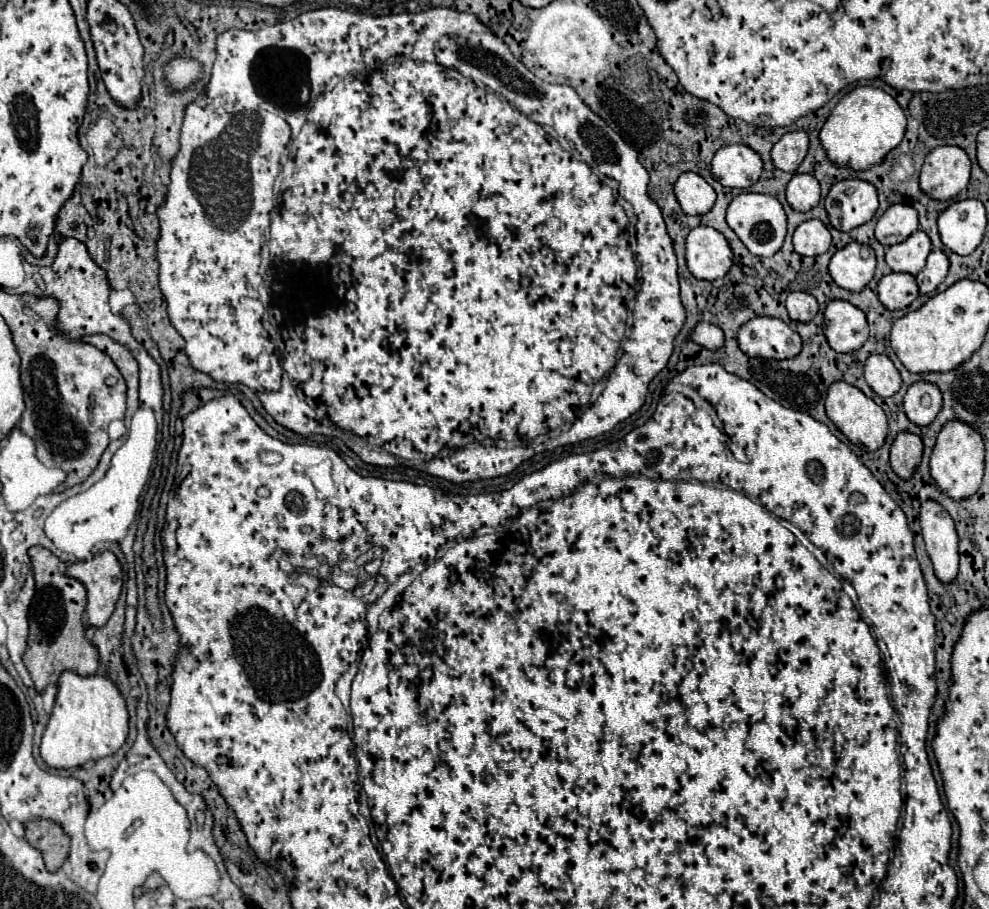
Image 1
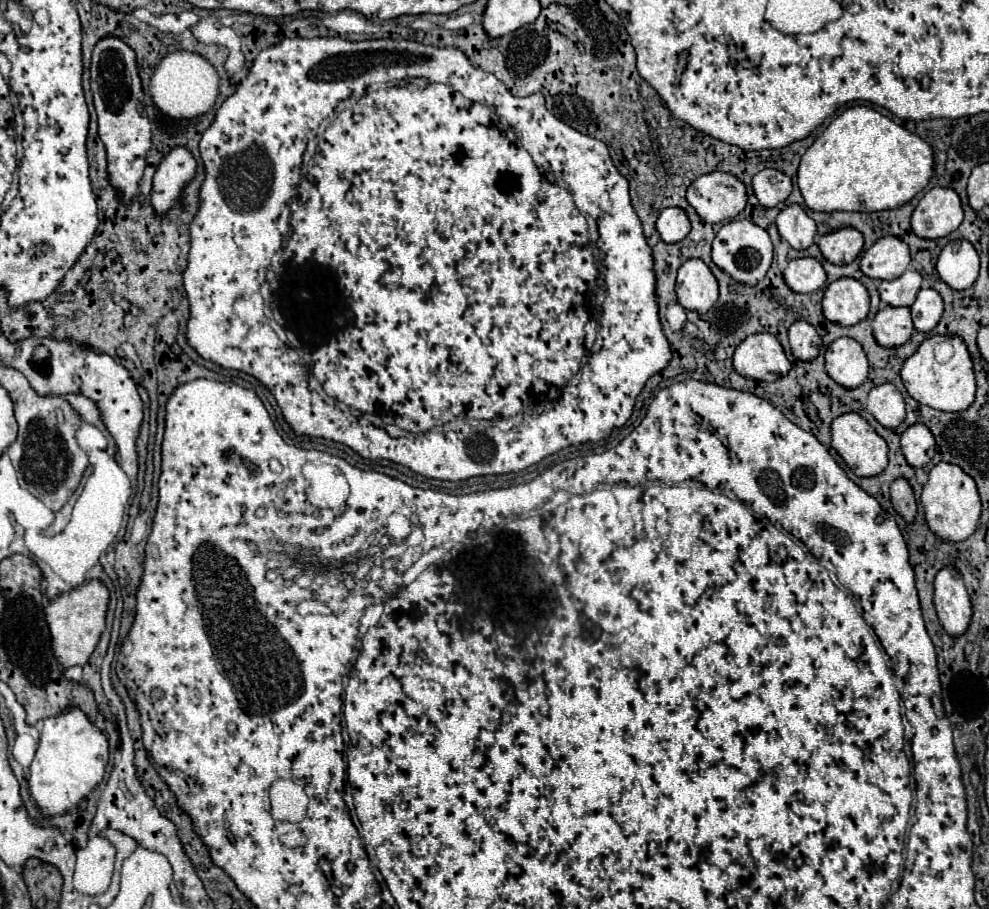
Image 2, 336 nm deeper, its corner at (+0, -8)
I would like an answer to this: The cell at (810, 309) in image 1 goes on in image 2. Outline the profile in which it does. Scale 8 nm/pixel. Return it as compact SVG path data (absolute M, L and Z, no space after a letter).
M794 321L788 329L788 337L790 337L790 347L792 347L794 357L798 357L802 361L810 361L818 355L822 339L812 323Z

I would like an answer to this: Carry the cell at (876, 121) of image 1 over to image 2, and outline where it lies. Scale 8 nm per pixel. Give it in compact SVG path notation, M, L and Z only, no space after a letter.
M856 105L840 113L806 149L798 187L812 211L880 211L908 203L932 177L932 149L918 135L872 107Z

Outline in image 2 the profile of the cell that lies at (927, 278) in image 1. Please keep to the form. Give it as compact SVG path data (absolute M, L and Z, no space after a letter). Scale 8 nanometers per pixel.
M924 287L924 289L920 289L920 293L910 309L912 309L912 321L914 321L916 331L928 333L940 321L944 305L942 305L942 297L936 289Z

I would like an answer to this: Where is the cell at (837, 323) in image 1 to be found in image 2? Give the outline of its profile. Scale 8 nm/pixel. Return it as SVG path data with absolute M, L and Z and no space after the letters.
M850 337L832 341L826 349L826 371L844 387L862 385L868 377L868 359L862 345Z

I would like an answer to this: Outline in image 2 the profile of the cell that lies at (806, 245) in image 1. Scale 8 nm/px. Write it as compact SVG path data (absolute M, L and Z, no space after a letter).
M800 257L788 263L784 281L796 293L812 293L826 283L826 271L814 257Z

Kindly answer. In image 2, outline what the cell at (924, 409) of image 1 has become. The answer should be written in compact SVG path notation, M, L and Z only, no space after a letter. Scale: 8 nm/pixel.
M914 423L910 425L904 433L902 433L902 453L906 457L906 461L918 469L922 465L926 465L936 449L936 441L932 431L924 425L924 423Z

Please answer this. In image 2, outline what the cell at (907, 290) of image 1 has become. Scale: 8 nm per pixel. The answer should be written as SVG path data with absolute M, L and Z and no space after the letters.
M884 305L872 321L872 331L876 341L884 347L896 347L906 343L914 331L910 307Z

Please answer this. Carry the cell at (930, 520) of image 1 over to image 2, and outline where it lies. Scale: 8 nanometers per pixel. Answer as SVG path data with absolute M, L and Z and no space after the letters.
M954 565L942 567L934 579L934 605L942 627L950 635L960 635L966 631L972 605L964 587L964 579Z

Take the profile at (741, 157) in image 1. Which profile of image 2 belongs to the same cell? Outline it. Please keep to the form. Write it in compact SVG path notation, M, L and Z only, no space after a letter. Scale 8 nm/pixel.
M712 171L700 175L688 187L686 199L706 223L718 223L742 213L748 203L748 193L738 177L724 171Z

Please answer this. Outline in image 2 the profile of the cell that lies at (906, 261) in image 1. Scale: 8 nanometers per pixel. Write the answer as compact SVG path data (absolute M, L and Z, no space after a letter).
M908 269L892 281L882 281L878 285L878 293L880 299L892 307L902 307L902 305L910 307L920 287L922 287L922 275L914 269Z

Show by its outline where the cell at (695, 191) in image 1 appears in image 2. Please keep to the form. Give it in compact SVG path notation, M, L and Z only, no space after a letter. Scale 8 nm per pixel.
M668 207L660 213L656 229L666 243L676 243L690 233L690 221L682 207Z

